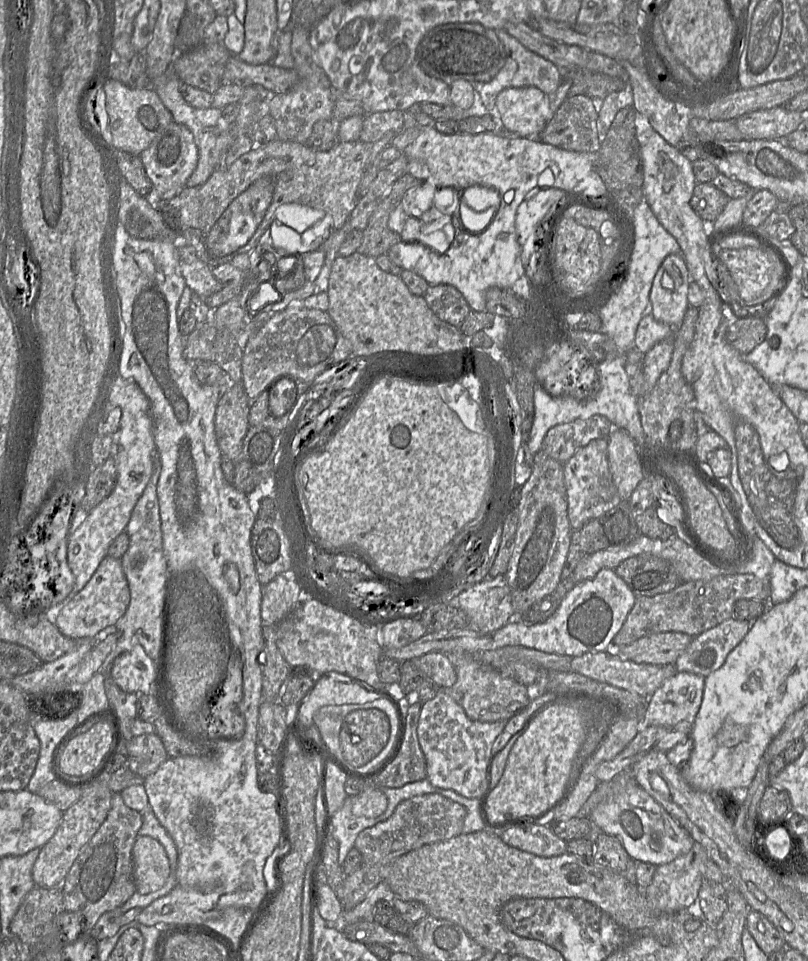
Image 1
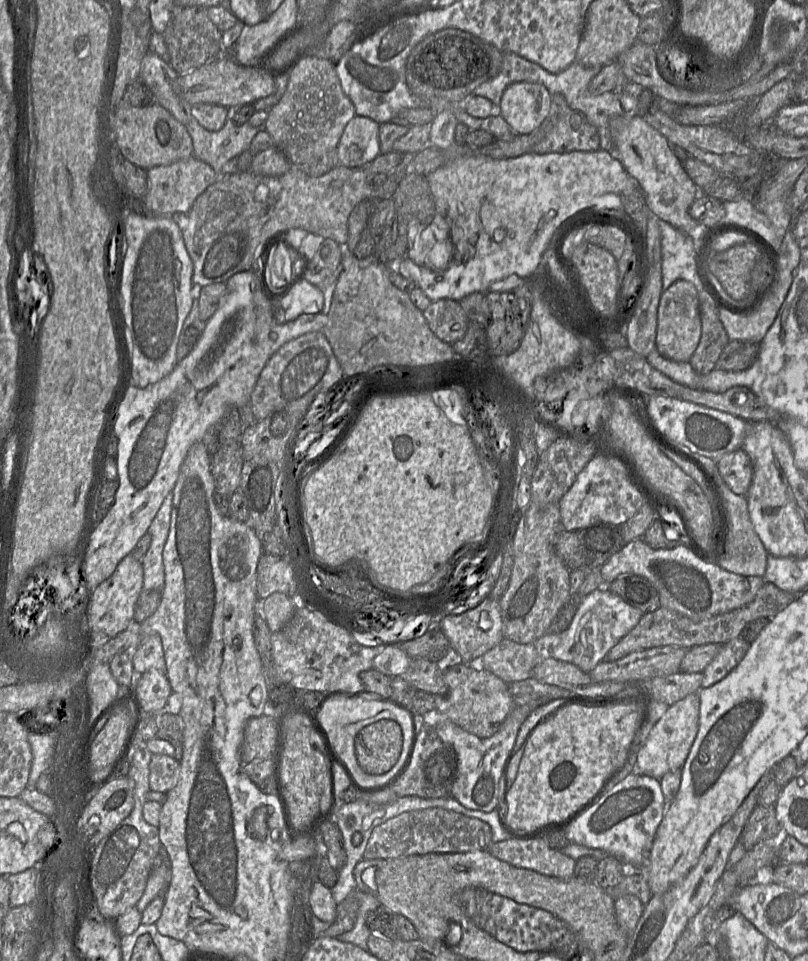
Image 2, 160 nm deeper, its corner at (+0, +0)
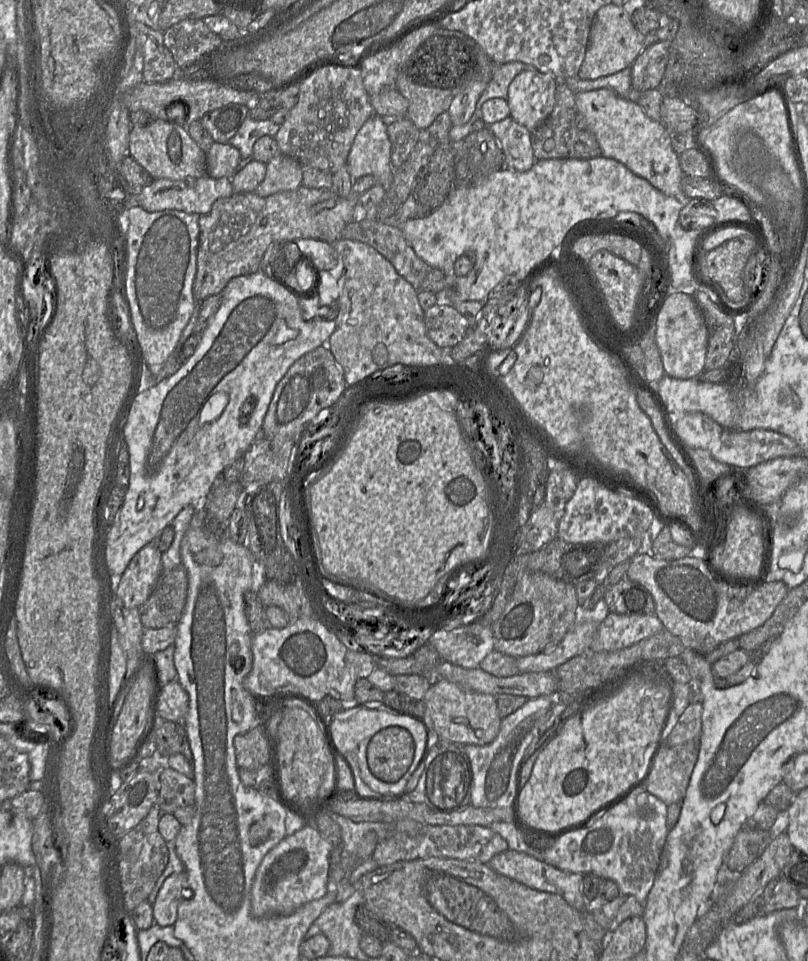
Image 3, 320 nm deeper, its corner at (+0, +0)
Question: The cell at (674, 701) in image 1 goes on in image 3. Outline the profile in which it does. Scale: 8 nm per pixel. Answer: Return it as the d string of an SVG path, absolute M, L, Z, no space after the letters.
M699 739L671 746L663 742L657 749L644 782L645 789L668 805L681 803L699 753Z

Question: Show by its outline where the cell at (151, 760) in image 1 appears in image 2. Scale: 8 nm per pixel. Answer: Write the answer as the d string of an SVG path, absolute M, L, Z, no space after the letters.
M153 754L149 771L150 789L166 794L178 783L180 761L165 754Z

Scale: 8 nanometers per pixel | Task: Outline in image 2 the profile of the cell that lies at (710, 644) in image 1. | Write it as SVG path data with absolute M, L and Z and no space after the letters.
M740 636L720 644L720 650L702 672L702 687L710 687L726 677L745 657L750 644Z

